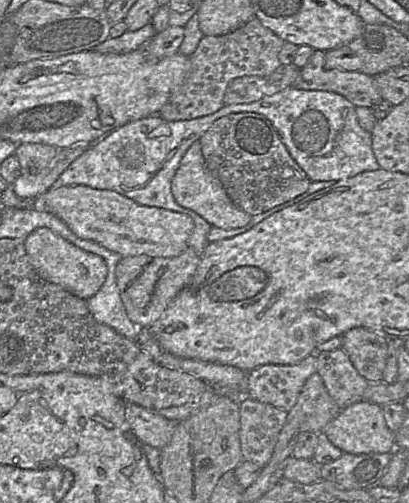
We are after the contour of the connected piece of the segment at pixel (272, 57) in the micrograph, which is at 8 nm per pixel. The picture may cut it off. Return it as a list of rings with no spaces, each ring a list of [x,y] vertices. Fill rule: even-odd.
[[[252,17],[237,30],[222,36],[203,36],[190,56],[190,70],[183,84],[166,102],[158,116],[167,121],[191,120],[220,110],[229,83],[244,76],[267,76],[280,65],[279,52],[284,40]]]

